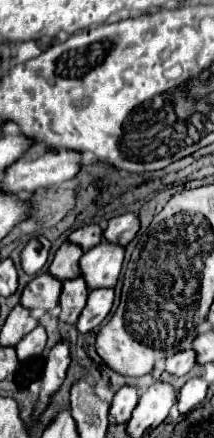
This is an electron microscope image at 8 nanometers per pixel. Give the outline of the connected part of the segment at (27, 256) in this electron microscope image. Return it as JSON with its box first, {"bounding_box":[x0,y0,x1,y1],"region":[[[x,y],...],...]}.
{"bounding_box":[21,236,51,276],"region":[[[45,236],[31,238],[29,244],[21,252],[21,266],[23,266],[23,270],[27,274],[35,276],[45,266],[47,256],[49,256],[49,248],[51,248],[51,242]]]}

